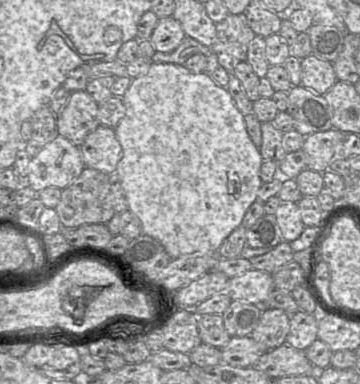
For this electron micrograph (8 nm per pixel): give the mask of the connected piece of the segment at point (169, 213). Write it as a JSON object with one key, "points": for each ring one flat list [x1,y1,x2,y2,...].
{"points":[[152,62,148,71,131,80,131,84,122,96,124,114,116,127,116,137,121,145,121,159,115,174,120,180,127,201,127,208,139,220,142,234,158,241,170,255,178,258,184,255,217,255,223,241,241,225,250,208,257,201,258,191,263,184,260,179,260,167,264,159,260,150,252,142,245,125,244,115,236,107,227,87,221,87,208,73,194,73,184,65]]}

